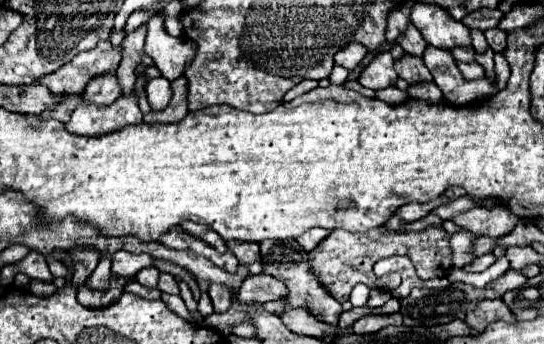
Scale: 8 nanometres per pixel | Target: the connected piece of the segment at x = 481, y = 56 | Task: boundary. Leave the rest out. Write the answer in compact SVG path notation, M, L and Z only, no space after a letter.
M487 47L487 51L485 53L477 53L475 55L475 59L477 59L477 63L481 63L483 67L485 67L485 73L491 77L493 75L493 49L491 47Z

